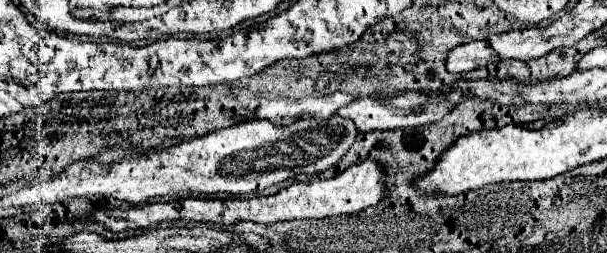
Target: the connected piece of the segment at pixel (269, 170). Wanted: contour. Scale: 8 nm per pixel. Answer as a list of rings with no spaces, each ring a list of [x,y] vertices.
[[[340,115],[330,117],[328,121],[318,121],[314,117],[300,119],[294,125],[288,127],[274,127],[270,121],[248,121],[238,123],[228,129],[220,129],[214,133],[208,133],[198,139],[184,141],[182,145],[168,149],[164,153],[150,153],[146,157],[126,157],[120,163],[96,163],[96,161],[76,161],[68,165],[60,173],[72,173],[72,197],[88,197],[88,195],[102,195],[102,197],[116,197],[118,201],[126,201],[132,205],[146,203],[150,197],[166,197],[176,195],[182,191],[196,191],[196,193],[252,193],[262,191],[274,183],[280,183],[288,177],[294,177],[298,173],[320,173],[328,167],[334,167],[340,157],[348,151],[348,147],[354,143],[354,137],[358,135],[356,125],[350,119],[344,119]]]

